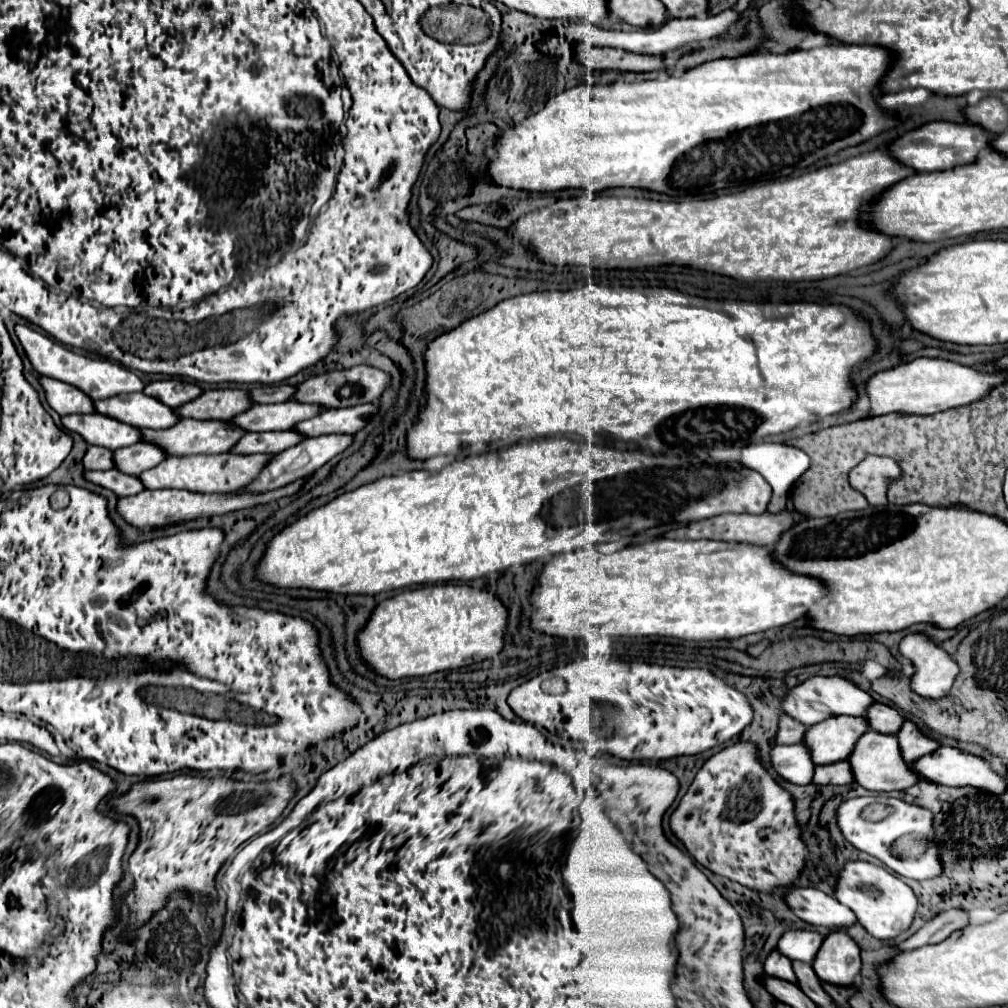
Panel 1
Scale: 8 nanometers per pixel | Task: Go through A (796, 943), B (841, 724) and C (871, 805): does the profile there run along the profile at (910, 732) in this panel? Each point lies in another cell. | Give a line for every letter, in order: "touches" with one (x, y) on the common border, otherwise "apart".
A: apart
B: apart
C: apart

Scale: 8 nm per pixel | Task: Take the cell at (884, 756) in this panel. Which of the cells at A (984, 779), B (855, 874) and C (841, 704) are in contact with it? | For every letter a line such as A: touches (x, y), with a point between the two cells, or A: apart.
A: touches (913, 773)
B: apart
C: apart

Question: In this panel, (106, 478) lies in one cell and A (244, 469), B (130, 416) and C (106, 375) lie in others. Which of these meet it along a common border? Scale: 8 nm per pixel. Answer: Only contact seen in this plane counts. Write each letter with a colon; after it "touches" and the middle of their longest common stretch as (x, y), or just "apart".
A: touches (141, 482)
B: apart
C: apart

